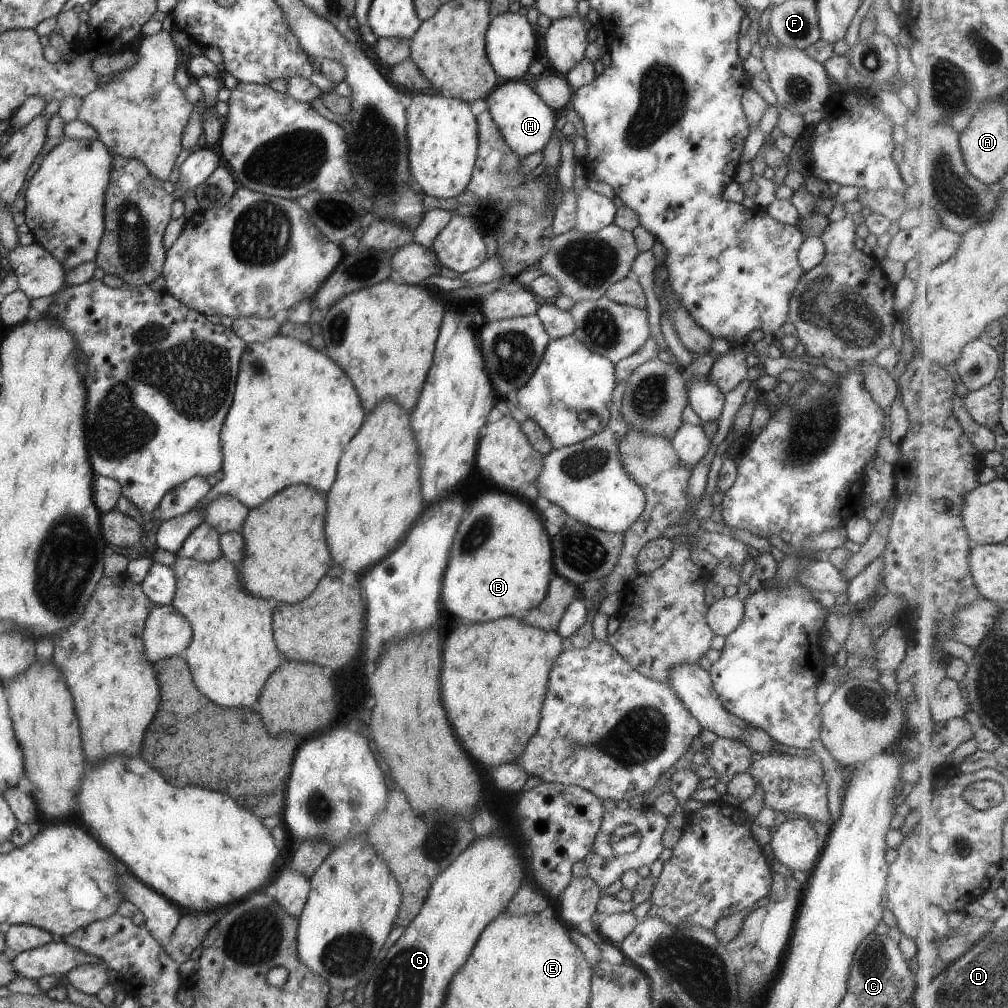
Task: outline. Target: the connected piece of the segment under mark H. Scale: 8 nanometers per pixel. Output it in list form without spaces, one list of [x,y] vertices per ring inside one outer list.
[[[519,80],[500,81],[484,100],[504,140],[519,157],[526,158],[548,144],[559,113],[552,110],[530,84]]]

